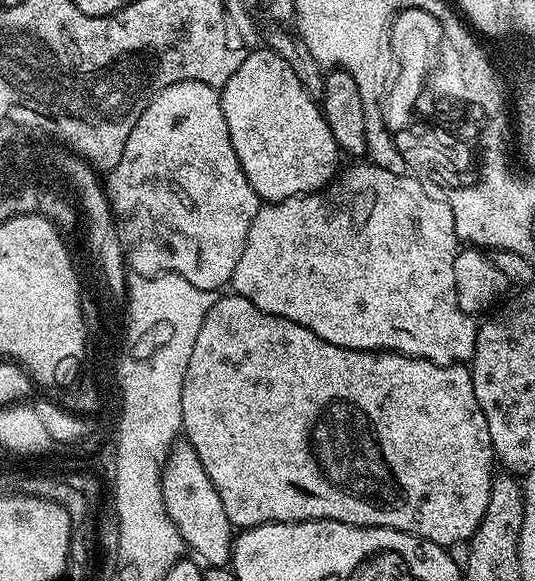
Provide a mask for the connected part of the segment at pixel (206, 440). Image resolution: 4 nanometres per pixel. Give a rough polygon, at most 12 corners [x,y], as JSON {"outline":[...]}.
{"outline":[[220,295],[182,431],[240,529],[470,541],[470,367]]}

